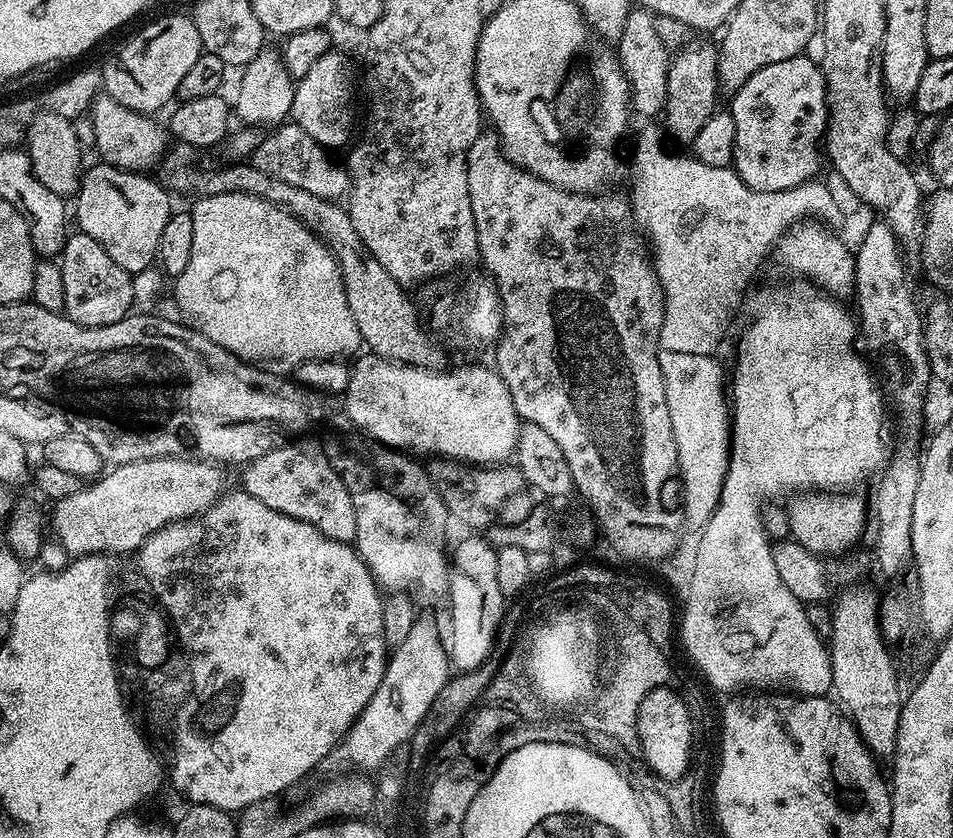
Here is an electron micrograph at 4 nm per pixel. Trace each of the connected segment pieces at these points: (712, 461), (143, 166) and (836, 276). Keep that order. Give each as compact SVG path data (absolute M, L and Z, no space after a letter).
M661 351L660 369L666 390L666 407L670 409L670 426L674 430L674 446L677 447L682 485L684 523L689 529L702 530L720 504L722 486L728 469L728 454L732 451L732 422L730 404L726 399L726 370L716 361L715 355L678 354Z
M100 94L93 100L90 113L94 122L94 152L106 164L127 172L147 173L159 165L160 159L170 147L170 136L165 125L156 121L152 114L135 112L114 99L113 96Z
M815 218L802 220L780 239L774 249L774 257L786 271L796 275L793 277L815 284L827 295L851 297L856 287L856 258L832 232L835 231L829 225Z

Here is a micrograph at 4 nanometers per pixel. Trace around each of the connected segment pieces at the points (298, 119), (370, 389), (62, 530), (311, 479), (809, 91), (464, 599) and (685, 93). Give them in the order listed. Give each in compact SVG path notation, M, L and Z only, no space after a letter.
M329 50L322 58L318 58L318 62L314 62L314 66L310 66L310 70L306 70L306 74L295 81L296 93L290 117L291 123L306 130L306 134L310 134L314 142L329 150L343 149L349 143L348 131L352 128L352 68L348 65L347 58L336 51Z
M375 354L363 355L355 357L356 365L351 365L348 385L342 394L347 423L357 432L377 444L420 458L459 460L477 466L499 466L513 459L522 421L514 410L510 390L506 390L506 382L502 382L495 367L464 364L461 368L437 370L400 364Z
M163 456L138 462L126 462L109 467L99 478L93 479L89 488L77 487L74 494L55 501L52 512L52 528L55 539L68 551L69 557L97 554L135 553L150 534L162 530L162 526L198 516L205 512L226 491L225 469L210 460L193 460L191 456Z
M308 439L289 440L243 465L242 490L250 494L250 498L258 498L258 502L270 506L270 510L278 510L278 514L310 522L310 526L322 530L326 538L352 544L356 538L354 502L350 502L350 494L342 478L338 478L338 470L330 466L330 458L323 443L319 439Z
M801 54L794 58L786 58L786 62L774 62L770 66L762 66L762 70L750 74L750 78L746 78L743 86L736 92L731 93L730 100L732 100L730 111L734 118L734 158L731 167L735 168L736 173L742 178L742 182L746 182L746 186L750 186L754 190L766 190L767 192L790 190L790 186L804 184L817 175L816 171L820 168L820 160L822 164L822 145L825 143L828 130L828 87L824 81L824 72L813 57L811 60L808 54Z
M468 534L456 553L451 553L446 604L452 607L452 641L446 644L451 667L456 672L469 672L482 666L496 643L506 604L502 590L498 590L496 549L483 535Z
M700 38L697 44L690 45L691 43L689 43L683 50L677 51L671 57L669 66L662 124L667 135L671 139L673 136L678 143L684 144L684 146L690 146L694 142L694 138L698 138L698 130L702 130L702 126L706 126L707 120L718 111L716 99L722 96L716 69L718 48L715 43L707 44L704 40L707 39Z

